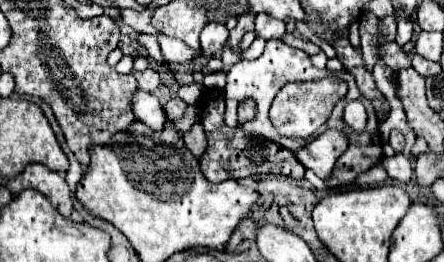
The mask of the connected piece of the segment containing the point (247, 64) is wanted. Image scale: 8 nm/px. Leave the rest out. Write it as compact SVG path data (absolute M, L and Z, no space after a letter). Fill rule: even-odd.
M270 39L266 41L266 49L264 53L254 59L254 61L246 61L242 59L240 63L236 63L230 71L228 71L228 83L224 87L224 93L226 93L226 115L224 115L224 123L228 127L242 127L246 133L254 133L254 135L262 135L270 141L276 141L280 143L282 147L290 149L292 153L298 151L302 145L300 139L290 139L290 137L282 137L278 135L278 131L274 129L270 117L268 117L268 109L276 97L276 93L290 81L312 81L312 79L318 79L318 77L328 77L328 75L334 75L332 71L328 69L316 69L310 61L310 55L306 55L304 51L300 49L294 49L294 47L288 47L284 45L280 39ZM246 97L252 97L258 105L256 109L256 117L248 123L240 123L238 121L238 115L236 115L236 107L240 101L244 101Z

